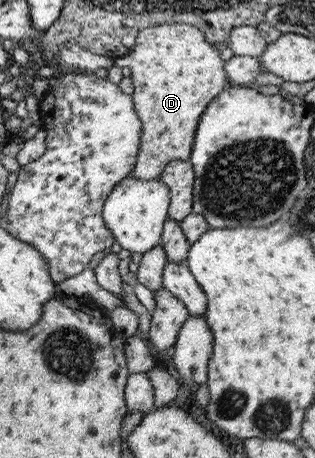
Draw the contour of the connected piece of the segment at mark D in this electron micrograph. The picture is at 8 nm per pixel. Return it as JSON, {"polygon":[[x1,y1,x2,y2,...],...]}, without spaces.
{"polygon":[[163,24,140,29,136,35,131,55,115,58,112,65,130,69,133,90,132,107,141,122,140,144,136,162,132,168,134,179,154,179,159,177,165,165,176,159,187,161,191,152,194,134,204,108,229,85,218,51,214,51,206,41,202,31,187,24]]}

